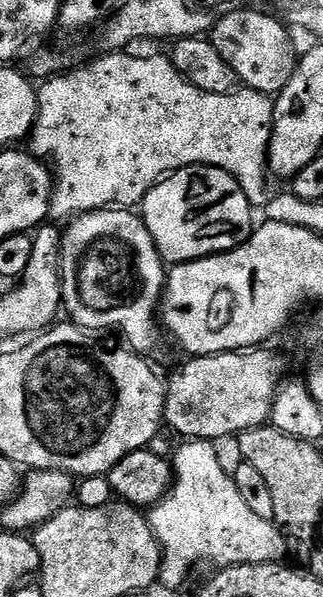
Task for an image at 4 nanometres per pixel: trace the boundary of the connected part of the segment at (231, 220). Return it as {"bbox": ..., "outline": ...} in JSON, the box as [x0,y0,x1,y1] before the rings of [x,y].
{"bbox":[140,166,255,264],"outline":[[[189,166],[174,171],[154,185],[140,204],[140,217],[146,223],[162,261],[167,264],[194,262],[197,258],[211,258],[214,254],[235,250],[254,233],[254,214],[255,207],[251,206],[248,196],[244,196],[244,188],[236,184],[232,175],[215,166]]]}

